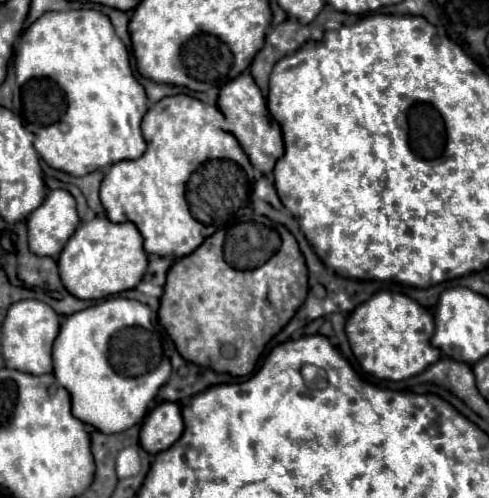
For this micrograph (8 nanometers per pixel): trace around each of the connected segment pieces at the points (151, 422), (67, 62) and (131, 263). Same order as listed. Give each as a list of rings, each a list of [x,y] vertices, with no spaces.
[[[174,402],[158,404],[144,420],[140,428],[140,446],[148,454],[158,454],[170,448],[182,434],[184,422],[180,406]]]
[[[100,10],[48,12],[40,16],[20,38],[14,56],[16,86],[22,92],[22,122],[36,136],[34,148],[54,170],[84,176],[96,168],[120,160],[136,160],[144,154],[146,142],[140,132],[142,116],[148,110],[148,98],[134,78],[128,52],[116,36],[108,16]]]
[[[94,218],[76,228],[76,234],[64,246],[58,268],[64,288],[80,300],[100,300],[110,294],[132,290],[144,276],[148,256],[142,248],[140,232],[132,222],[114,224],[108,218]]]

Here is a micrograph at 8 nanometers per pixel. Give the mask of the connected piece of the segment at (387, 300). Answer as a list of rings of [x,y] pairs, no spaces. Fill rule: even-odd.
[[[394,292],[374,294],[368,302],[360,304],[346,322],[346,334],[358,364],[366,374],[380,380],[406,380],[434,364],[440,358],[440,350],[430,342],[432,330],[432,314],[416,300]]]

